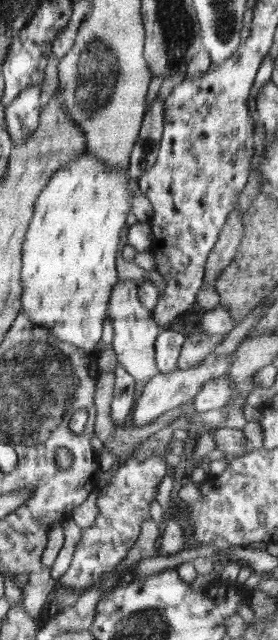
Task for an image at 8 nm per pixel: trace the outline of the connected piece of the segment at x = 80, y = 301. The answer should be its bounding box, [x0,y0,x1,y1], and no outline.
[20,152,132,352]

